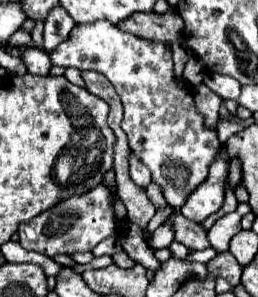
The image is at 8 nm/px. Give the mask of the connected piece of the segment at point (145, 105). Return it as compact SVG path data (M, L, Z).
M98 20L86 26L74 26L70 36L50 52L50 60L54 66L96 70L102 72L106 78L110 78L124 104L122 130L128 134L132 154L150 168L152 182L156 182L162 188L168 204L172 208L180 208L186 196L208 176L208 166L214 162L220 142L216 130L204 126L204 118L202 114L198 114L194 106L194 96L186 88L176 86L170 48L162 46L160 42L150 42L138 36L130 36L126 32L120 32L112 22Z

